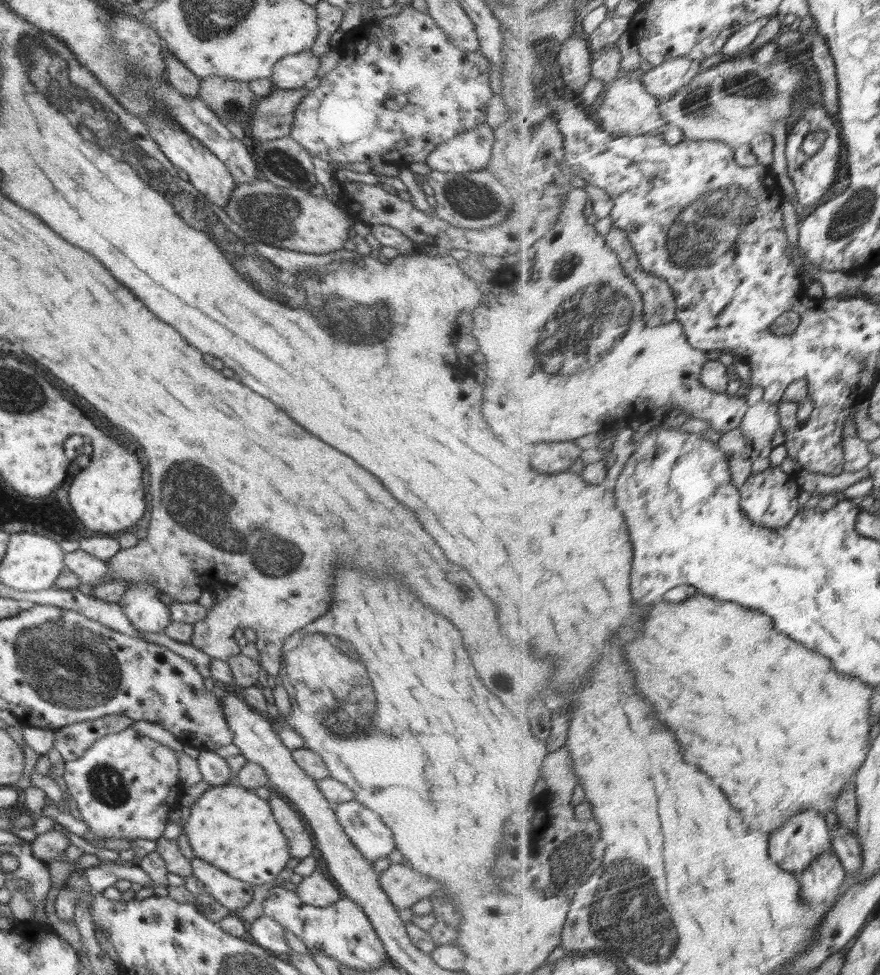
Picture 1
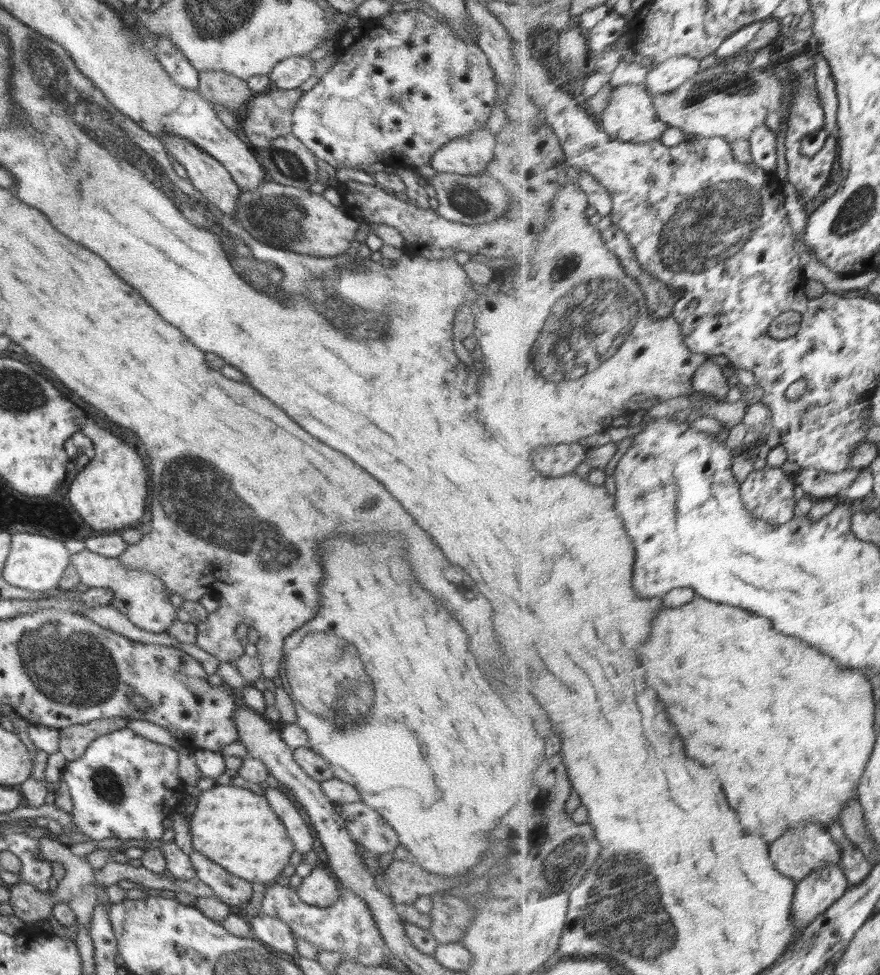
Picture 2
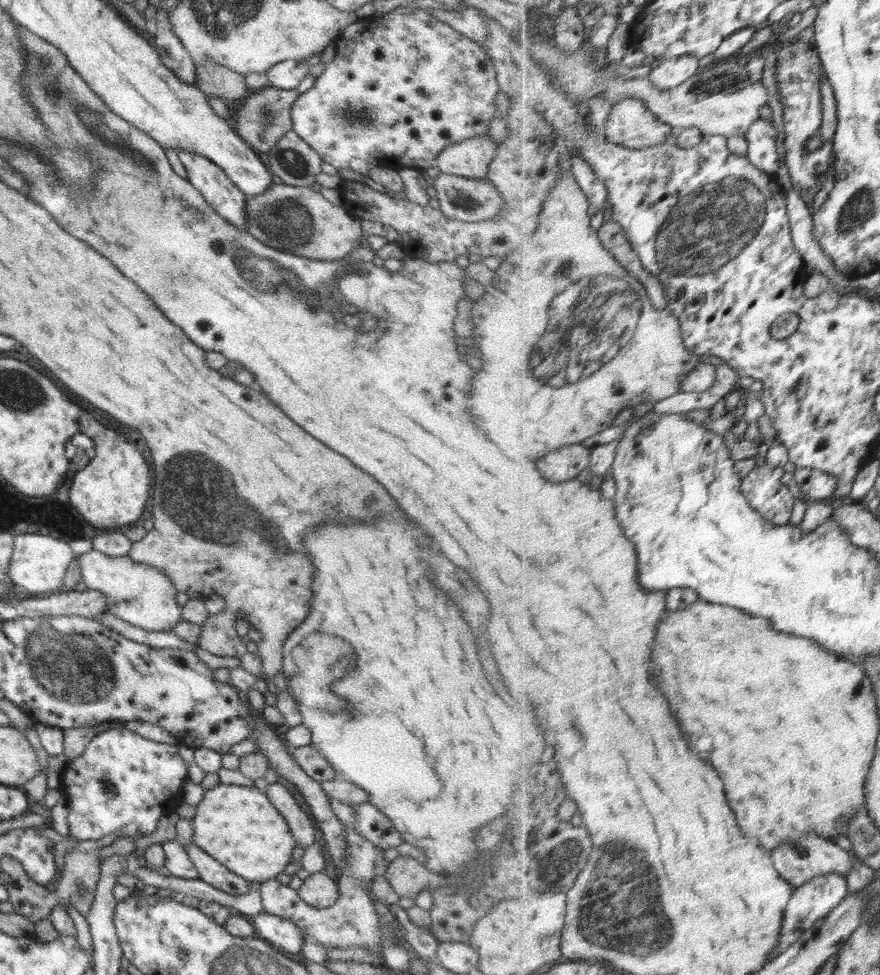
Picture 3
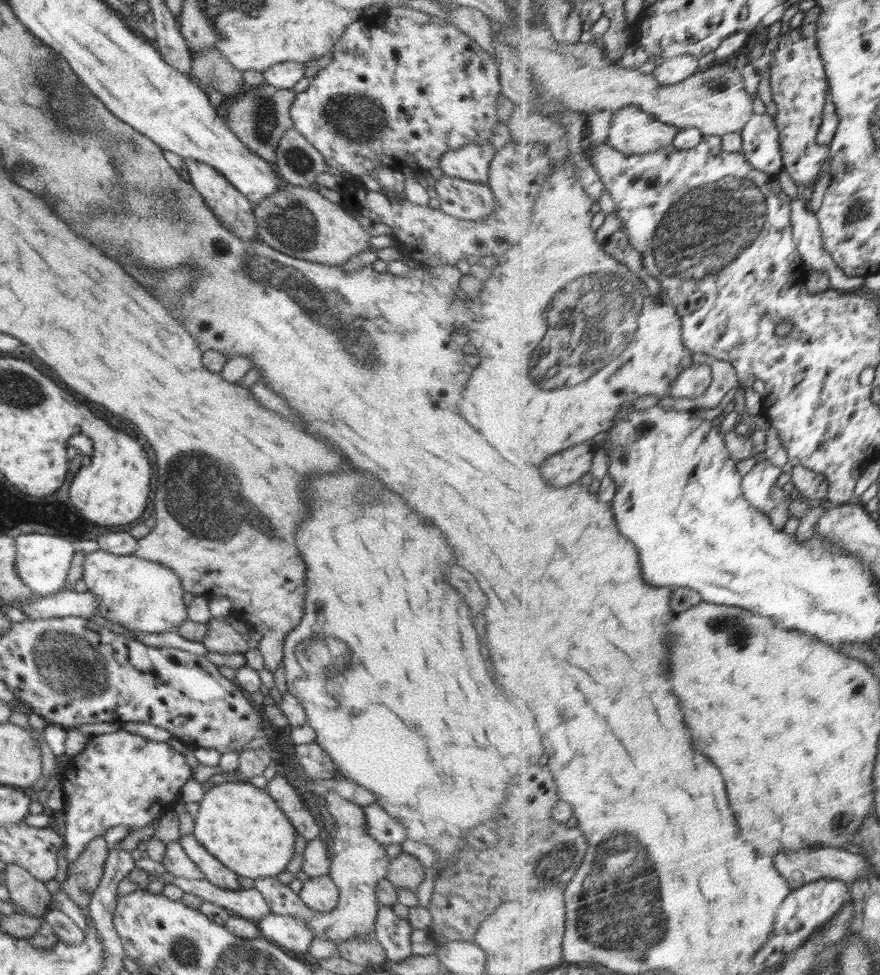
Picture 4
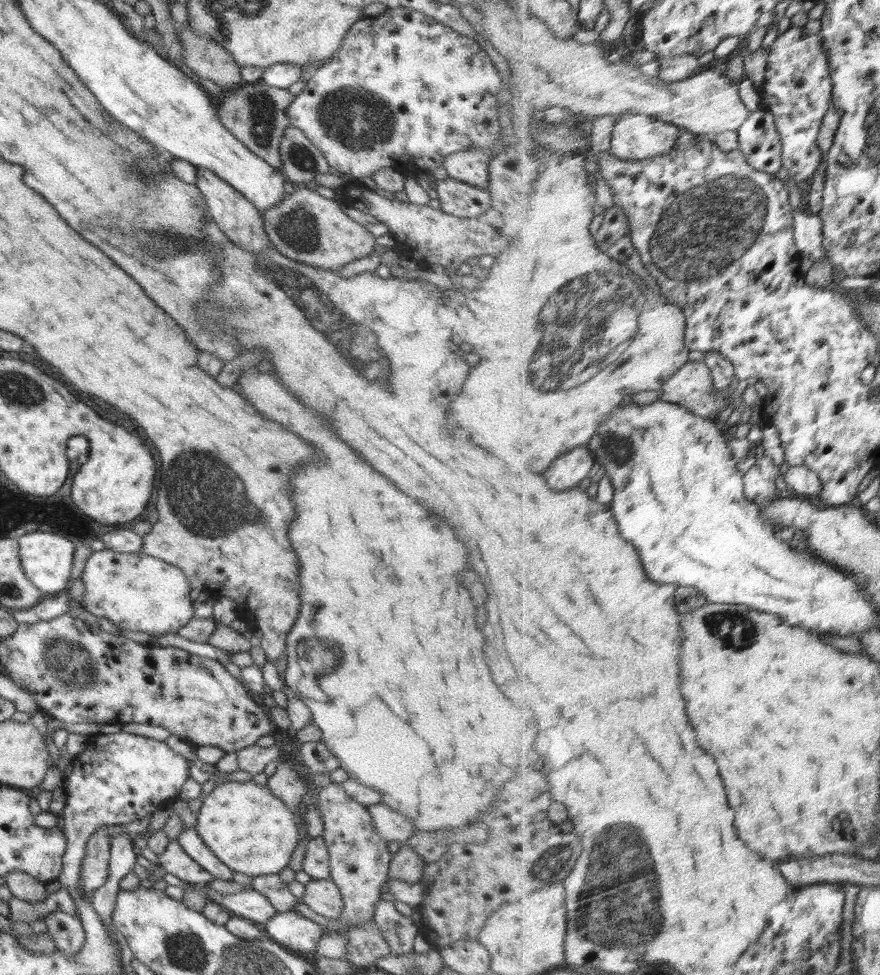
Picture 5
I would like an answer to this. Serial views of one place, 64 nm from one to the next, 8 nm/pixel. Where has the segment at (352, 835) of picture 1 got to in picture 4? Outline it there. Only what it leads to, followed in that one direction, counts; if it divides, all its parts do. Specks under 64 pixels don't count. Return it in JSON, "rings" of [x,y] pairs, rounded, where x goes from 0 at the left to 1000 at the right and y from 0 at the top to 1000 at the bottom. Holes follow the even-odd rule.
{"rings":[[[427,823],[411,827],[417,843],[418,855],[426,859],[434,868],[441,866],[457,866],[463,861],[460,849],[451,839],[441,835]]]}

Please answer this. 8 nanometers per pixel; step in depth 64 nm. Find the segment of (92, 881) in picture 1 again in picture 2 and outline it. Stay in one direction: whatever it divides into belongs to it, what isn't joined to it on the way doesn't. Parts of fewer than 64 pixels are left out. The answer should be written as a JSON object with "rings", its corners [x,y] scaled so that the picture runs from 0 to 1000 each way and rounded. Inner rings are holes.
{"rings":[[[126,882],[122,883],[115,892],[107,892],[108,909],[116,908],[122,911],[127,907],[134,907],[139,903],[148,903],[149,905],[161,907],[163,910],[183,912],[190,917],[198,915],[198,913],[206,913],[224,920],[238,919],[239,921],[247,921],[247,917],[227,903],[190,901],[188,897],[182,898],[166,892],[161,887],[158,890],[153,890],[148,886],[139,886]]]}

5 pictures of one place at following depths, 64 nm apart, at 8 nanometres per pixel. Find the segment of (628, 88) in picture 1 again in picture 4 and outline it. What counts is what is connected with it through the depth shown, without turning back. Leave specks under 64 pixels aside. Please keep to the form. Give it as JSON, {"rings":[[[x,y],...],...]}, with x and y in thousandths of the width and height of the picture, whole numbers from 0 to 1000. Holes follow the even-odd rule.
{"rings":[[[723,107],[698,119],[692,148],[714,159],[734,158],[759,152],[770,139],[770,129],[755,127],[748,119]]]}

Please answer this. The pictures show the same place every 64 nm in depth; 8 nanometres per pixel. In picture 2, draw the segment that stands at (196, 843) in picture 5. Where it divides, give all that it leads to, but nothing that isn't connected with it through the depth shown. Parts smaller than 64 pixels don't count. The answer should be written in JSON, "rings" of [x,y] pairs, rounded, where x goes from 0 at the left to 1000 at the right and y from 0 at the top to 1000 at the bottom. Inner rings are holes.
{"rings":[[[220,872],[215,876],[220,890],[222,902],[235,907],[255,927],[269,934],[272,927],[286,921],[286,906],[257,894],[252,888],[239,884]]]}

